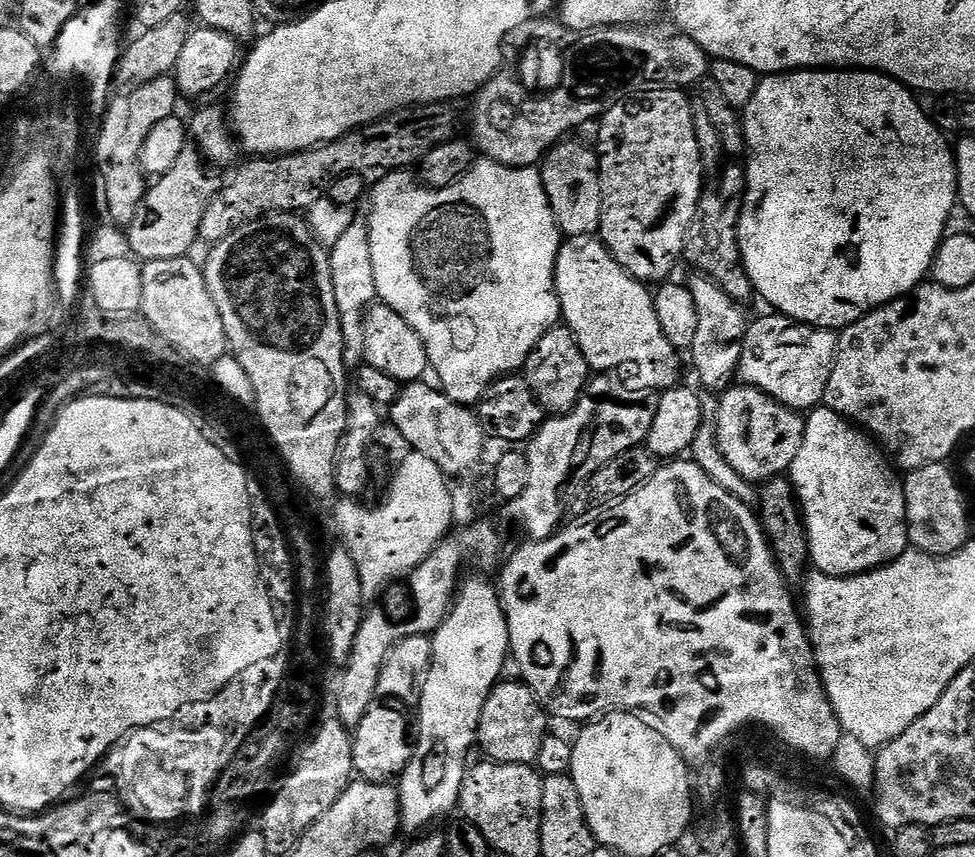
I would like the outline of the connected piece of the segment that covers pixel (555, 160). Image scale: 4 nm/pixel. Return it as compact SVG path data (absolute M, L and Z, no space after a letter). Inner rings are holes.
M565 139L548 151L539 165L542 186L548 195L554 222L560 227L561 237L596 236L602 218L602 182L600 158L591 147Z

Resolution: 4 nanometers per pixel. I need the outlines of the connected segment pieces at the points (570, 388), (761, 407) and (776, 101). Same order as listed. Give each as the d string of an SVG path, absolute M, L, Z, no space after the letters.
M566 326L550 329L524 363L522 375L545 413L562 416L577 404L590 379L590 369L574 334Z
M737 383L719 393L714 419L722 458L753 486L787 473L798 458L798 450L802 450L805 417L749 384Z
M797 70L768 74L754 90L754 98L750 98L748 105L742 109L742 123L748 176L739 205L741 208L738 208L740 249L744 269L755 295L761 296L772 307L769 309L781 316L789 316L798 324L810 324L813 328L825 330L843 330L874 309L907 296L929 279L936 251L946 235L944 227L952 216L952 207L955 209L958 204L958 174L956 154L949 137L937 128L935 119L929 113L920 109L920 100L914 95L913 89L905 88L900 81L885 76L883 72L867 70Z

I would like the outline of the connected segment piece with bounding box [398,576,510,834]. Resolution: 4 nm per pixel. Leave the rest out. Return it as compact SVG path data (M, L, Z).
M472 576L468 581L465 579L463 583L459 585L458 595L453 599L452 607L448 609L448 615L445 616L444 621L440 624L439 628L435 632L431 633L432 638L432 665L428 671L428 677L424 683L424 689L420 695L420 703L418 705L418 711L420 711L420 721L415 721L414 724L414 747L412 749L412 757L408 765L404 767L403 772L398 777L398 791L400 794L400 826L406 833L416 832L412 834L420 834L425 830L431 829L435 820L440 820L447 814L451 808L455 809L460 803L460 787L464 781L464 774L466 771L466 763L464 759L468 756L468 751L471 750L472 744L477 743L478 729L480 726L480 719L482 718L482 706L486 706L486 698L491 694L493 688L497 684L501 683L502 676L500 671L504 668L504 663L509 663L510 649L508 646L508 620L504 616L504 606L498 595L497 589L492 588L484 580L479 580L478 577Z

